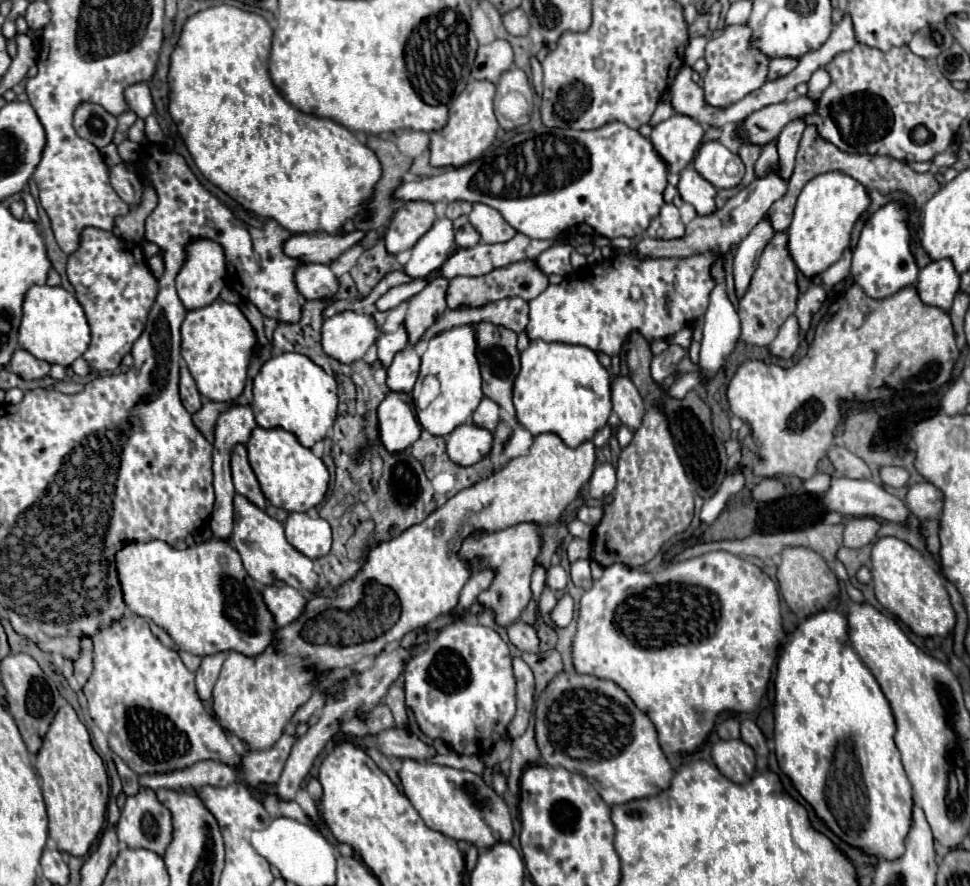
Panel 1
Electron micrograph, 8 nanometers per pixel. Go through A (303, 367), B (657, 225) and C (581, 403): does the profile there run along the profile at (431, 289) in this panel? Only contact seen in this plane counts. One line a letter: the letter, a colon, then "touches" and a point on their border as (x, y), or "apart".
A: apart
B: apart
C: apart

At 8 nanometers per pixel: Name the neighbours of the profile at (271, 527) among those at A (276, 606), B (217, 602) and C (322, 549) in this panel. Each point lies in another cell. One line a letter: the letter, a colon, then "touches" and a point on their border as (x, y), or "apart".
A: touches (296, 589)
B: touches (243, 564)
C: touches (293, 546)

